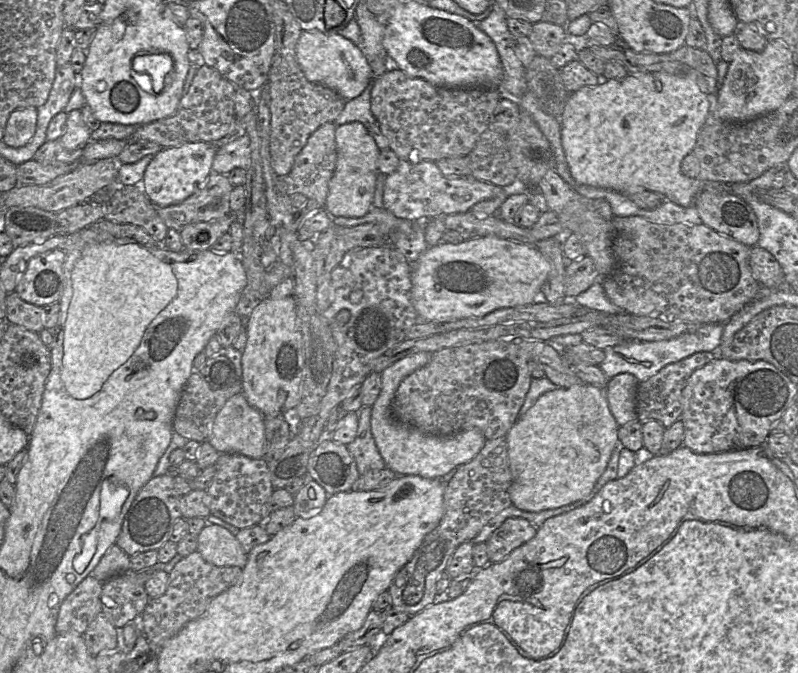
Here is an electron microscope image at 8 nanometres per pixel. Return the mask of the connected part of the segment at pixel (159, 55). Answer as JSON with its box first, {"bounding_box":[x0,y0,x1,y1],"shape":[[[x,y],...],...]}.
{"bounding_box":[131,52,173,93],"shape":[[[166,52],[145,53],[135,56],[131,67],[138,74],[138,77],[133,77],[137,82],[141,80],[140,73],[147,74],[151,79],[153,92],[160,93],[167,74],[173,71],[173,59]]]}

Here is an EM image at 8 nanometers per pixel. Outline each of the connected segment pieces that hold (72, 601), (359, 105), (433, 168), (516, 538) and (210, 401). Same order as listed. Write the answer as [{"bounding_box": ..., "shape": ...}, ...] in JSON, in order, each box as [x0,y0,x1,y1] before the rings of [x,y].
[{"bounding_box":[55,575,102,634],"shape":[[[88,575],[64,599],[55,624],[57,634],[85,633],[89,624],[102,611],[102,584],[95,577]]]},{"bounding_box":[334,82,389,150],"shape":[[[372,82],[356,98],[346,102],[343,111],[334,122],[340,126],[349,122],[360,122],[375,140],[379,150],[389,149],[389,142],[381,132],[380,126],[371,112]]]},{"bounding_box":[383,159,503,221],"shape":[[[401,159],[397,169],[387,175],[385,180],[383,208],[400,219],[423,221],[445,215],[466,213],[478,202],[495,197],[503,189],[473,177],[447,177],[432,161],[412,164]]]},{"bounding_box":[486,518,537,563],"shape":[[[523,518],[506,519],[486,541],[489,561],[496,563],[503,560],[530,541],[536,535],[537,529]]]},{"bounding_box":[173,371,241,441],"shape":[[[193,371],[176,406],[173,431],[188,440],[205,441],[217,413],[229,398],[241,392],[239,378],[227,388],[212,389],[198,371]]]}]

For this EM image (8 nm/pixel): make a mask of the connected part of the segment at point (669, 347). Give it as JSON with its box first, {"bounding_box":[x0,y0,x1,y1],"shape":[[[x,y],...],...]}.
{"bounding_box":[599,323,724,382],"shape":[[[708,323],[697,326],[696,329],[668,340],[642,342],[627,340],[619,345],[606,347],[605,359],[599,365],[605,375],[611,379],[622,373],[632,374],[639,382],[644,382],[658,373],[668,364],[678,362],[697,352],[716,353],[722,342],[724,323]]]}

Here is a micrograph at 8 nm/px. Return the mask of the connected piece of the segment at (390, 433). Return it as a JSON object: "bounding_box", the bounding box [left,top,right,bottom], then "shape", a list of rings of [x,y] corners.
{"bounding_box":[371,352,487,479],"shape":[[[418,352],[408,355],[393,363],[381,373],[382,387],[372,406],[371,430],[386,467],[398,476],[417,475],[427,479],[441,479],[457,467],[474,459],[487,440],[478,429],[469,429],[450,436],[427,434],[400,423],[393,416],[392,402],[399,384],[409,374],[427,365],[432,354]]]}

